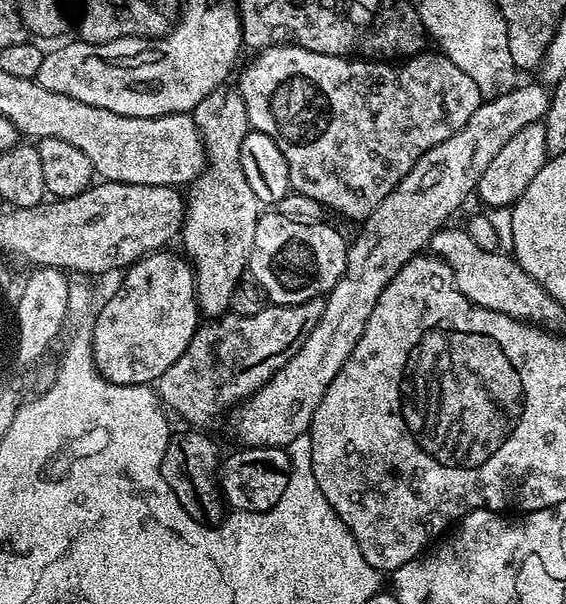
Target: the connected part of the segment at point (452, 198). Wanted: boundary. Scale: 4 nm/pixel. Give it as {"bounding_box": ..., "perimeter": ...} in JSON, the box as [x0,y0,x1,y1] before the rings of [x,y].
{"bounding_box":[230,84,549,448],"perimeter":[[[519,84],[508,94],[480,101],[477,112],[473,112],[473,116],[469,116],[465,128],[461,128],[456,134],[449,136],[449,140],[445,140],[434,146],[429,152],[425,152],[425,156],[421,156],[417,160],[417,164],[413,164],[410,172],[395,185],[393,192],[389,192],[389,196],[385,196],[385,200],[381,200],[378,208],[367,215],[362,223],[362,226],[364,225],[363,231],[356,236],[355,242],[353,238],[347,247],[345,272],[341,276],[341,280],[337,280],[334,288],[326,294],[321,320],[317,324],[317,328],[313,328],[313,332],[309,332],[309,340],[305,340],[305,344],[301,344],[297,356],[293,356],[293,360],[289,360],[289,364],[282,366],[266,384],[257,388],[257,392],[253,392],[248,398],[243,399],[230,411],[231,434],[239,441],[240,447],[282,446],[285,448],[290,442],[297,440],[297,436],[310,431],[313,412],[317,412],[317,404],[321,404],[321,396],[325,396],[329,384],[333,384],[333,376],[337,376],[337,372],[341,372],[345,360],[349,360],[353,348],[357,348],[357,340],[361,340],[361,332],[365,332],[365,324],[369,324],[369,316],[373,313],[373,308],[377,304],[381,292],[385,292],[385,288],[391,283],[393,276],[410,258],[416,257],[422,251],[419,250],[422,246],[424,249],[430,243],[432,236],[440,228],[446,227],[450,223],[447,221],[458,212],[459,205],[470,194],[472,197],[476,193],[479,177],[485,172],[485,168],[489,168],[489,160],[493,160],[493,156],[497,156],[497,152],[501,152],[505,140],[509,140],[509,136],[517,136],[517,132],[521,132],[521,128],[525,128],[525,124],[542,122],[544,116],[547,115],[549,109],[548,91],[542,85],[534,85],[523,86],[523,84]]]}

